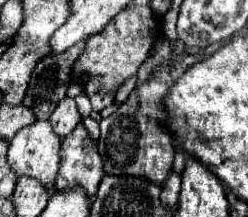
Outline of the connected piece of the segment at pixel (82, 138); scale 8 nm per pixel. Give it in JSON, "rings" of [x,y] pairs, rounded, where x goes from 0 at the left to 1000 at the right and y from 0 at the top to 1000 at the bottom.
{"rings":[[[315,567],[290,613],[250,631],[242,779],[218,825],[218,871],[266,880],[331,862],[371,917],[411,806],[411,724],[395,724],[395,687],[363,650],[347,585]]]}

